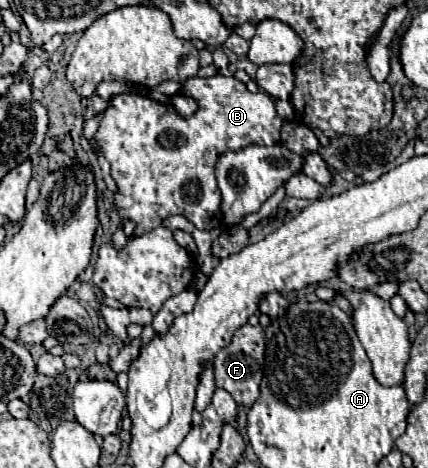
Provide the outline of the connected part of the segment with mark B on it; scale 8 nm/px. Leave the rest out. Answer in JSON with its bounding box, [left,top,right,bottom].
[97,77,283,235]

